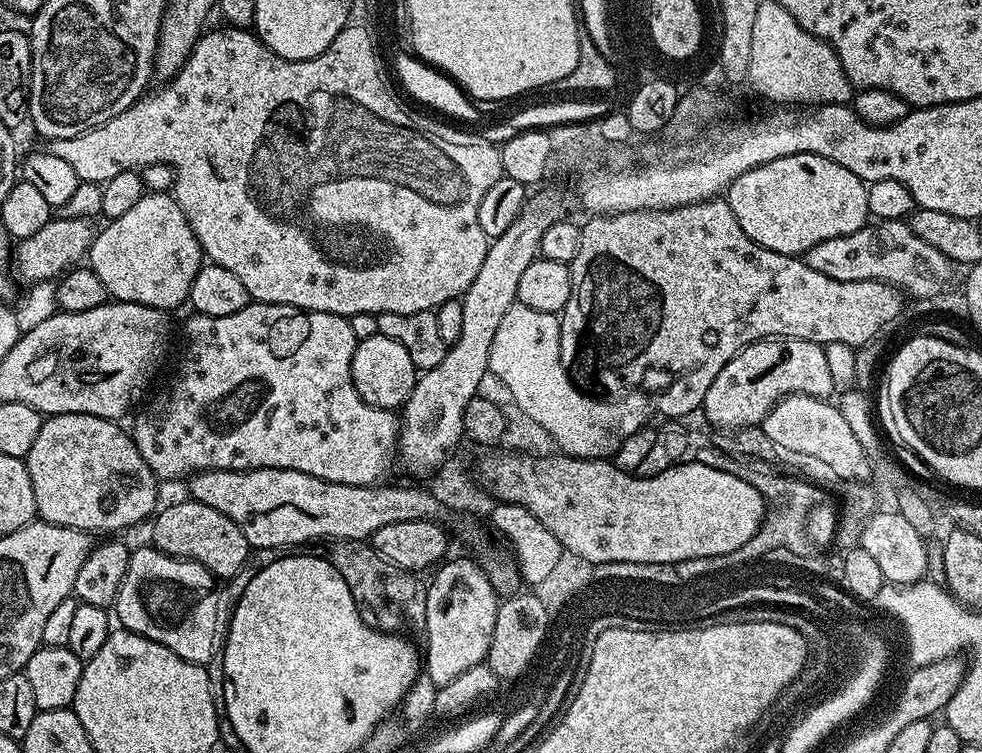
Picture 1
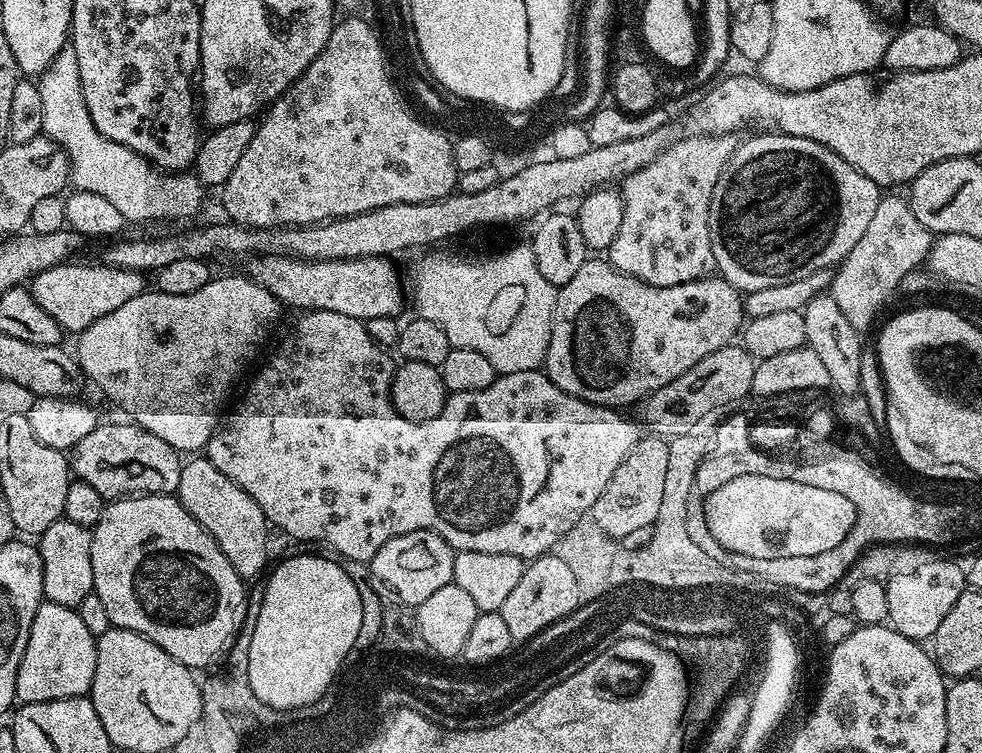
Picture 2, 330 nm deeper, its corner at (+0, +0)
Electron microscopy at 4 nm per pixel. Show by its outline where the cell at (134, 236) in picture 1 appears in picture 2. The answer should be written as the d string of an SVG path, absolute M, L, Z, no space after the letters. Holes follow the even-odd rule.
M65 262L58 266L50 266L50 270L42 270L37 276L33 276L30 281L30 290L34 294L34 302L50 314L58 326L68 334L79 334L86 330L98 318L106 318L106 314L114 314L118 306L123 306L125 302L130 302L130 298L140 295L145 291L145 273L135 272L134 270L122 270L121 268L111 268L108 264L97 262L97 264L72 264L76 262Z

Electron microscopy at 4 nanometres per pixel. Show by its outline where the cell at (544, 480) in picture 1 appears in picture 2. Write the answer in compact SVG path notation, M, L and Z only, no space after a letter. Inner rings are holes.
M746 474L732 478L724 486L707 493L704 500L704 524L715 543L728 544L736 551L749 552L754 556L789 555L793 558L800 553L821 552L832 547L847 531L852 523L852 508L842 496L832 496L830 492L800 487L799 484L784 483L781 480L765 480L759 474Z

